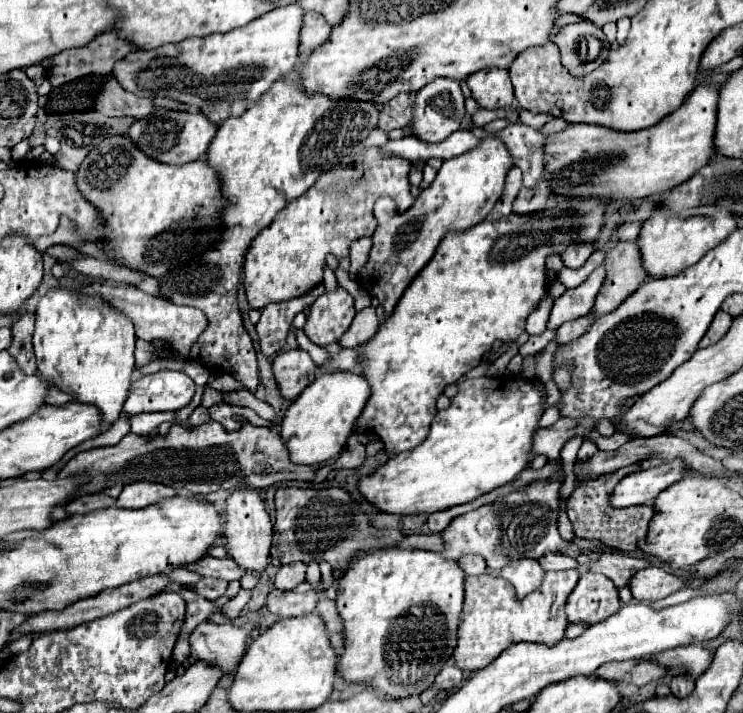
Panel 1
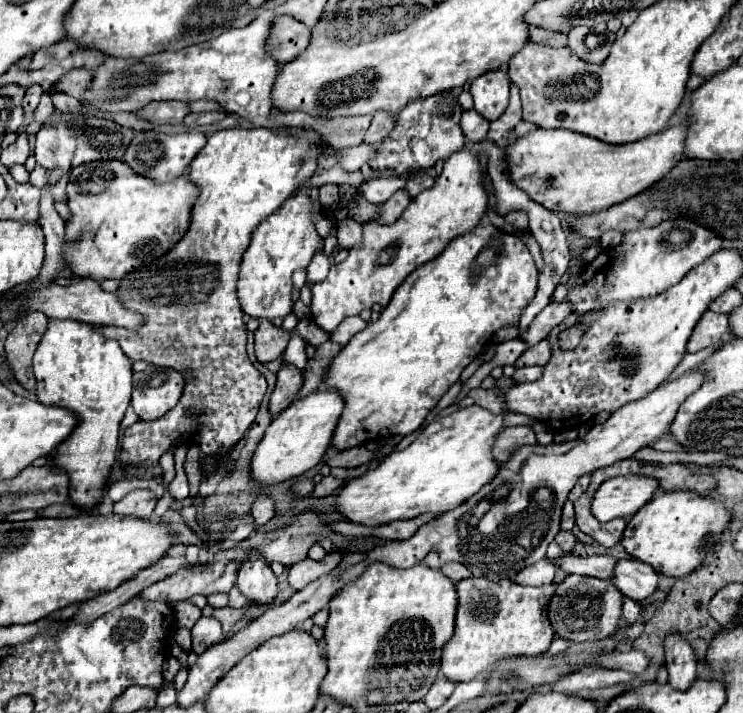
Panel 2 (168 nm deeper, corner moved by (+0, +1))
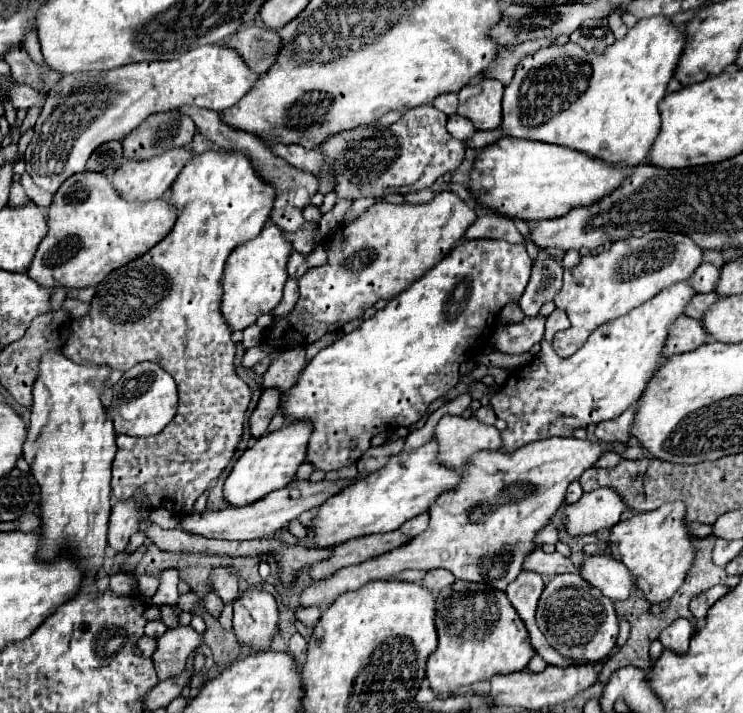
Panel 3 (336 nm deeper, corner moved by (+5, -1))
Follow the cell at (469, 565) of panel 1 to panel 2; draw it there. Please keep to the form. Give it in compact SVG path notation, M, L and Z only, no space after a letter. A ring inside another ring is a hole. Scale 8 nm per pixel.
M457 562L443 564L443 566L441 566L441 570L443 570L443 574L445 574L447 578L451 578L453 582L459 582L459 580L463 580L463 578L469 578L469 576L471 576L471 572L469 572L463 564L457 564Z

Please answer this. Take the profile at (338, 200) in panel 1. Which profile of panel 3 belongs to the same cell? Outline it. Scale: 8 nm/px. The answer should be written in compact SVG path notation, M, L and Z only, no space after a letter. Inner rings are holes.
M268 222L256 238L238 246L234 254L230 254L222 282L222 314L232 330L244 330L252 326L258 316L270 314L280 304L282 288L288 280L286 264L292 252L294 248L292 242L286 238L286 232L274 226L274 222Z

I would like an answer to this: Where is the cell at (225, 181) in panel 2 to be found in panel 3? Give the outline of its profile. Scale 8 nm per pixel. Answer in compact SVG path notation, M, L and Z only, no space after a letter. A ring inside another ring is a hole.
M208 150L204 154L198 154L194 156L184 168L182 172L178 174L178 178L174 180L172 184L172 196L170 196L170 202L176 206L178 210L178 220L174 224L174 230L162 240L158 242L158 246L154 246L152 250L148 250L144 256L132 260L130 264L110 272L100 284L98 284L98 292L96 296L92 298L90 302L90 314L86 314L86 318L78 320L78 322L72 322L72 332L68 336L68 342L64 346L64 354L74 360L74 362L94 362L94 364L108 364L110 368L114 370L130 370L132 366L140 364L140 362L156 362L158 366L162 366L174 380L176 380L176 386L178 386L178 398L180 398L180 404L178 404L178 412L174 416L174 420L156 436L148 436L148 438L138 438L138 440L132 440L132 436L126 436L126 434L120 434L116 438L116 446L118 446L118 452L116 452L116 458L112 462L112 478L111 488L112 494L116 500L128 500L132 498L132 494L142 488L146 494L148 494L148 506L150 508L166 508L174 514L186 514L186 512L192 512L192 506L196 502L196 498L220 476L220 472L230 464L232 456L234 456L234 450L238 446L238 442L242 440L242 432L244 432L244 416L246 416L246 408L252 400L252 390L250 386L236 374L236 368L234 368L234 356L236 356L236 344L232 342L232 330L230 326L226 326L226 318L222 316L222 310L220 310L220 302L222 302L222 274L224 274L224 264L230 256L230 252L244 244L246 240L254 238L266 224L266 220L270 218L270 212L272 212L272 206L274 206L274 198L276 198L276 190L270 182L262 180L262 176L256 172L254 174L254 166L250 162L250 156L246 156L244 152L234 152L234 150L222 150L222 152L216 152L216 150Z

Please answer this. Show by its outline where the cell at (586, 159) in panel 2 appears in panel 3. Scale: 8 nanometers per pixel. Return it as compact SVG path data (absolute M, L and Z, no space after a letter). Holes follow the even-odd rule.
M504 136L482 148L470 172L470 190L478 204L494 208L508 218L546 220L560 218L578 206L592 206L614 192L634 166L608 164L584 152L526 138Z

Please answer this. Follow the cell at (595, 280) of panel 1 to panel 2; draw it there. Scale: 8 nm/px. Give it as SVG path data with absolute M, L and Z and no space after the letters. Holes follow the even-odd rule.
M551 302L547 308L543 308L533 322L529 324L527 332L521 334L521 340L527 344L527 348L539 344L541 340L547 338L547 334L551 332L551 328L555 328L567 314L571 314L571 304L567 302Z

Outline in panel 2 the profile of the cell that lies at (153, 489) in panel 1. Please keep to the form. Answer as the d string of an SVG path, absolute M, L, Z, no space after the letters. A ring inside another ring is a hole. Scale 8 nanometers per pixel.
M135 490L129 492L125 498L115 502L113 512L119 516L131 516L131 518L151 518L151 512L157 504L157 498L151 490Z

